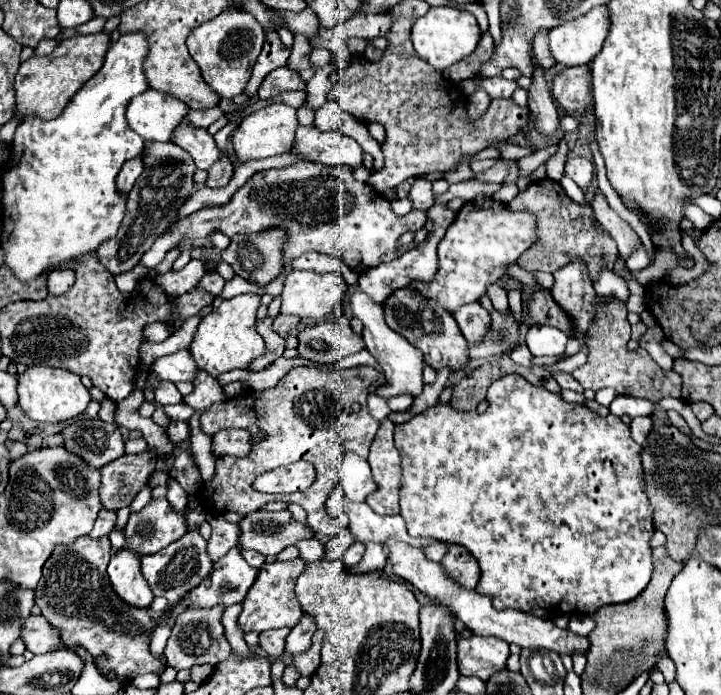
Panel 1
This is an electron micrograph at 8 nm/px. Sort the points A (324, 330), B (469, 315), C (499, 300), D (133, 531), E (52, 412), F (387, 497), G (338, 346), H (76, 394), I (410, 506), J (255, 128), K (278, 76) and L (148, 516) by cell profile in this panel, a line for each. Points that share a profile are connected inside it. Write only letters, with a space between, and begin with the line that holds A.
A G
B
C
D L
E H
F
I
J
K

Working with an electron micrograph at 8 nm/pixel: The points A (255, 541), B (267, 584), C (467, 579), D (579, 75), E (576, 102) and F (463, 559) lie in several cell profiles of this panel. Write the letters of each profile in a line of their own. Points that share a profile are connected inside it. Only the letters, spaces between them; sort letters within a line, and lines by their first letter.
A
B
C F
D E

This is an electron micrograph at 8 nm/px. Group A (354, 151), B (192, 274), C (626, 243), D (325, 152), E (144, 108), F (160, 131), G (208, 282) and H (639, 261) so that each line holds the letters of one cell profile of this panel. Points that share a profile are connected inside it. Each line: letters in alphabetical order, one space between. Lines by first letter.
A D
B
C
E F
G
H

